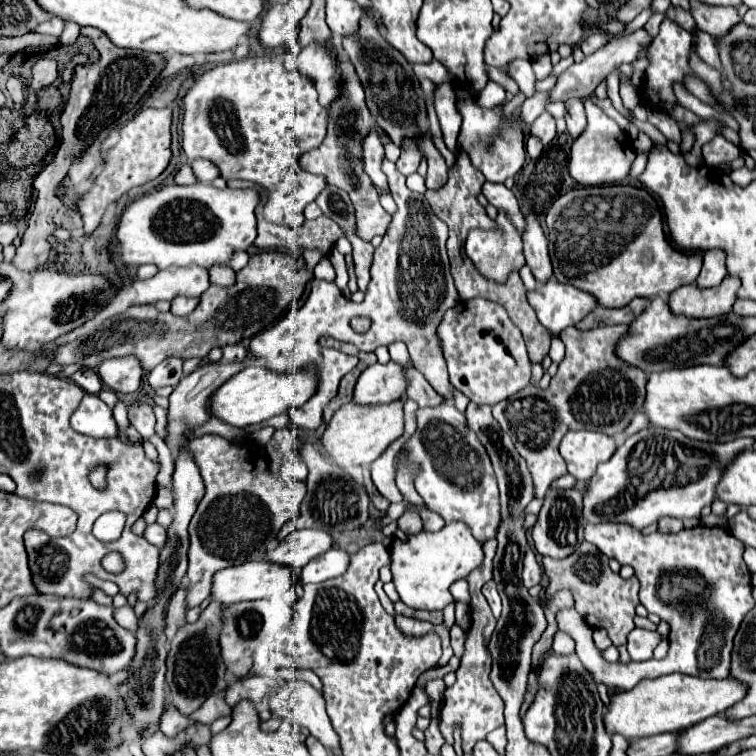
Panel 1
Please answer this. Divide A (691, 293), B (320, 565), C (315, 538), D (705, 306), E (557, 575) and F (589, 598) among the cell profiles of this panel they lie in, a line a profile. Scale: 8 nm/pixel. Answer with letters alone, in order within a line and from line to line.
A D
B
C
E F

